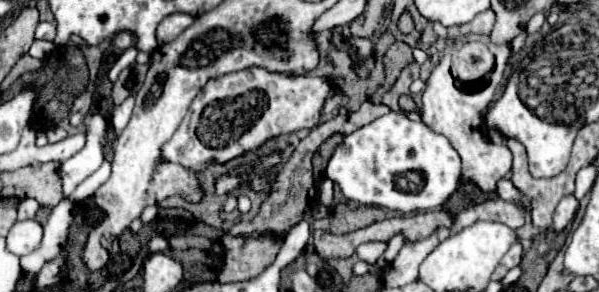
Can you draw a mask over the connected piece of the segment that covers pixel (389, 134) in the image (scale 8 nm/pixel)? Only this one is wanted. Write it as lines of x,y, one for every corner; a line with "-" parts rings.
390,111
384,117
378,117
376,121
364,125
362,129
350,133
344,137
342,145
338,145
338,149
334,151
328,167
326,167
326,175
340,185
342,193
352,199
358,201
362,205
378,205
384,209
398,209
404,213
410,211
428,211
428,209
436,209
440,207
458,187
458,179
460,179
460,155
458,151
452,147
452,143
434,133
430,127
426,127
422,121
416,123
412,119
408,119
402,111

